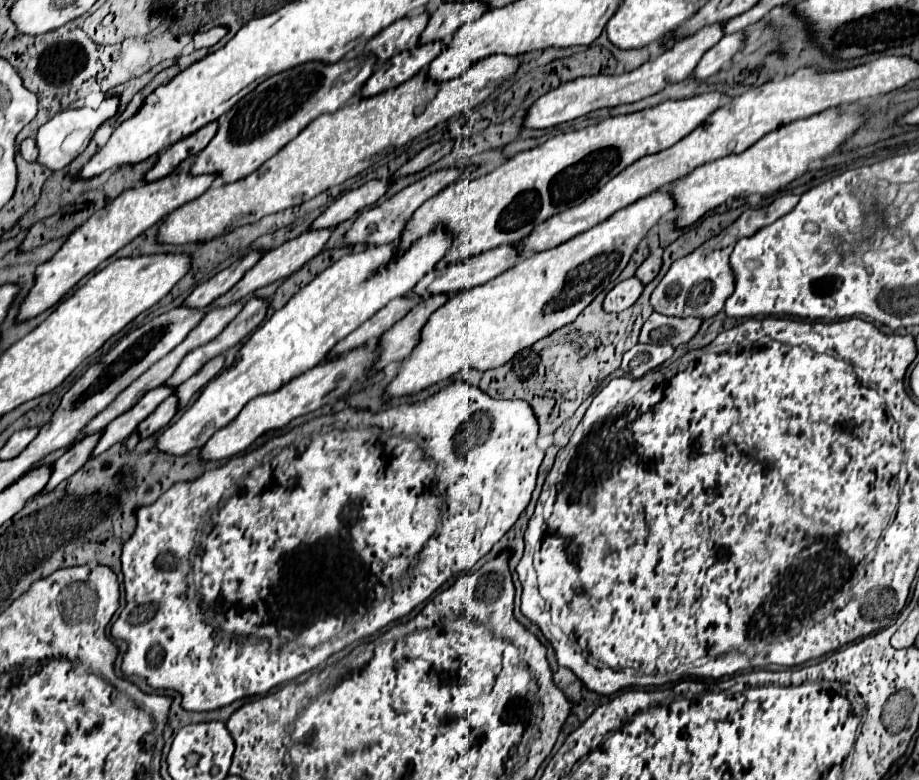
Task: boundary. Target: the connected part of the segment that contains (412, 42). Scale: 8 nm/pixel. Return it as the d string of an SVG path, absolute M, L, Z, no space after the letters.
M420 12L416 16L402 18L390 24L386 30L382 30L366 44L364 52L376 54L380 62L386 62L388 58L400 54L402 50L412 50L414 46L420 44L420 36L428 24L428 18L430 18L428 12Z

